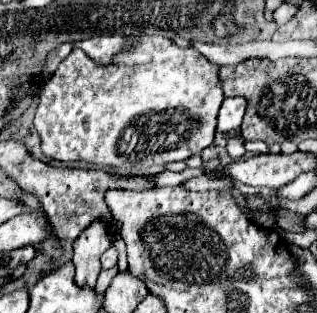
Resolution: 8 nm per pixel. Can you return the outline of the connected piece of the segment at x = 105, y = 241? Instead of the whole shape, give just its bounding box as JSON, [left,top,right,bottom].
[73,218,111,286]

